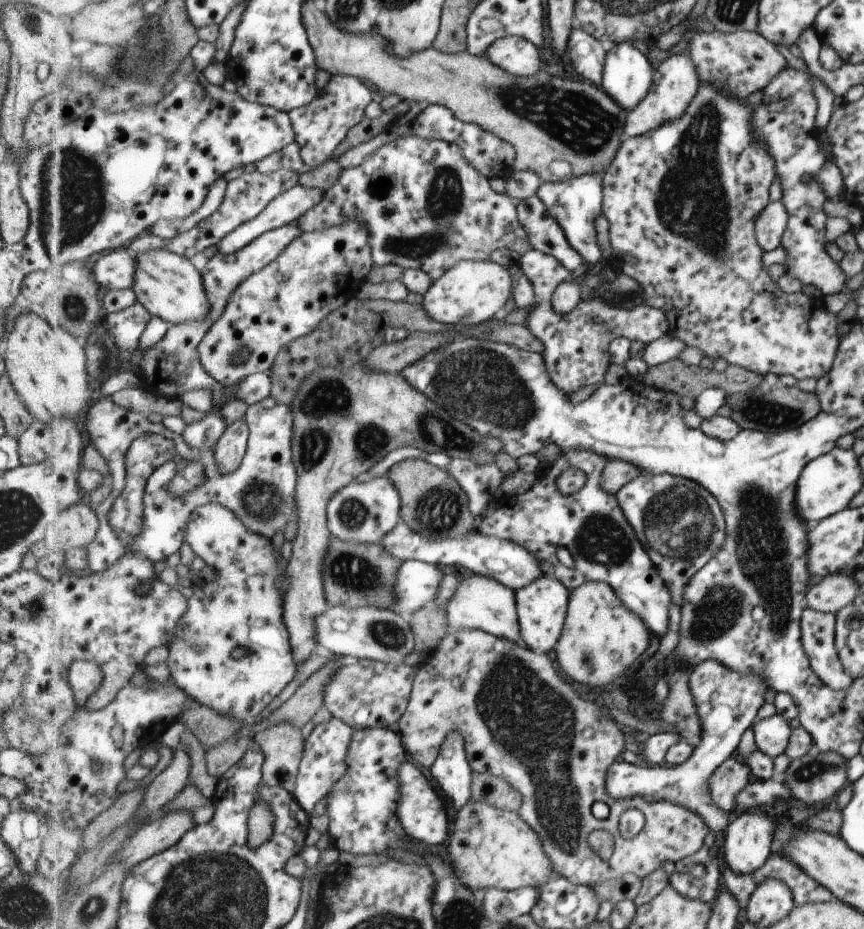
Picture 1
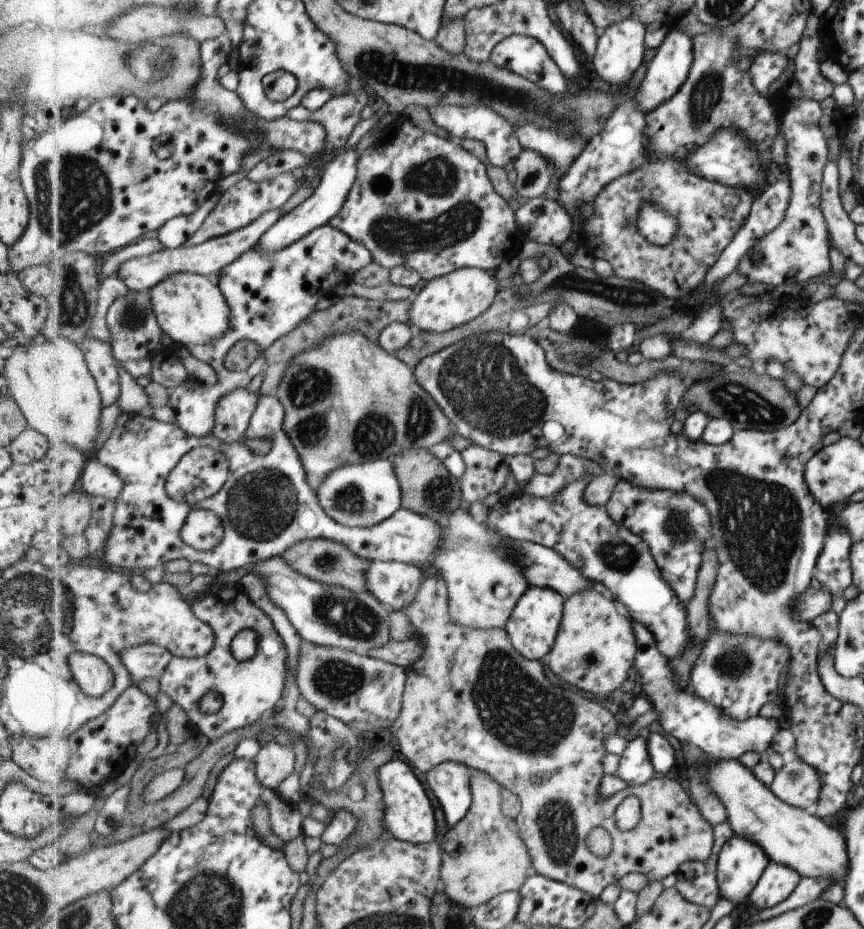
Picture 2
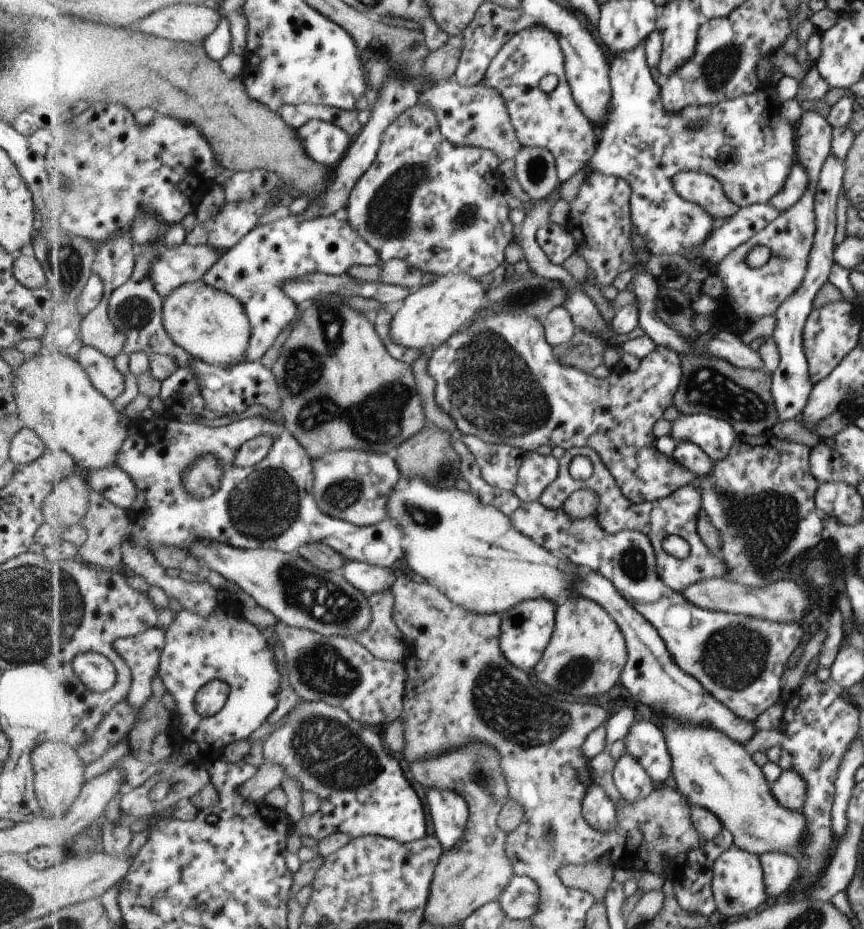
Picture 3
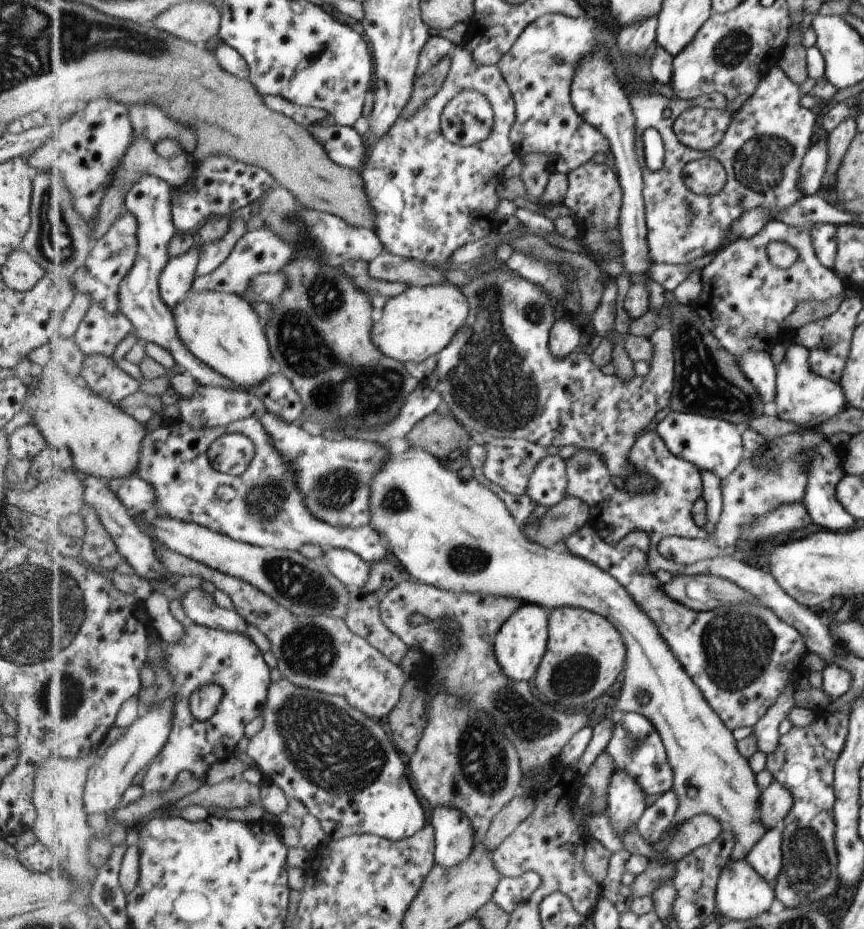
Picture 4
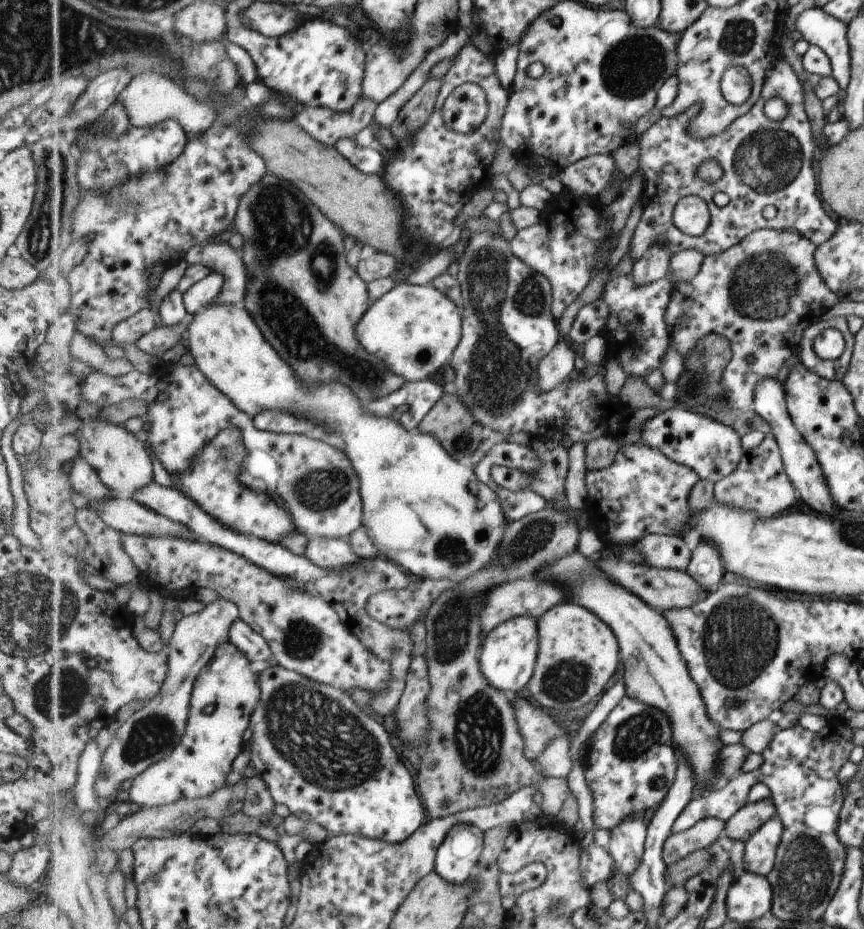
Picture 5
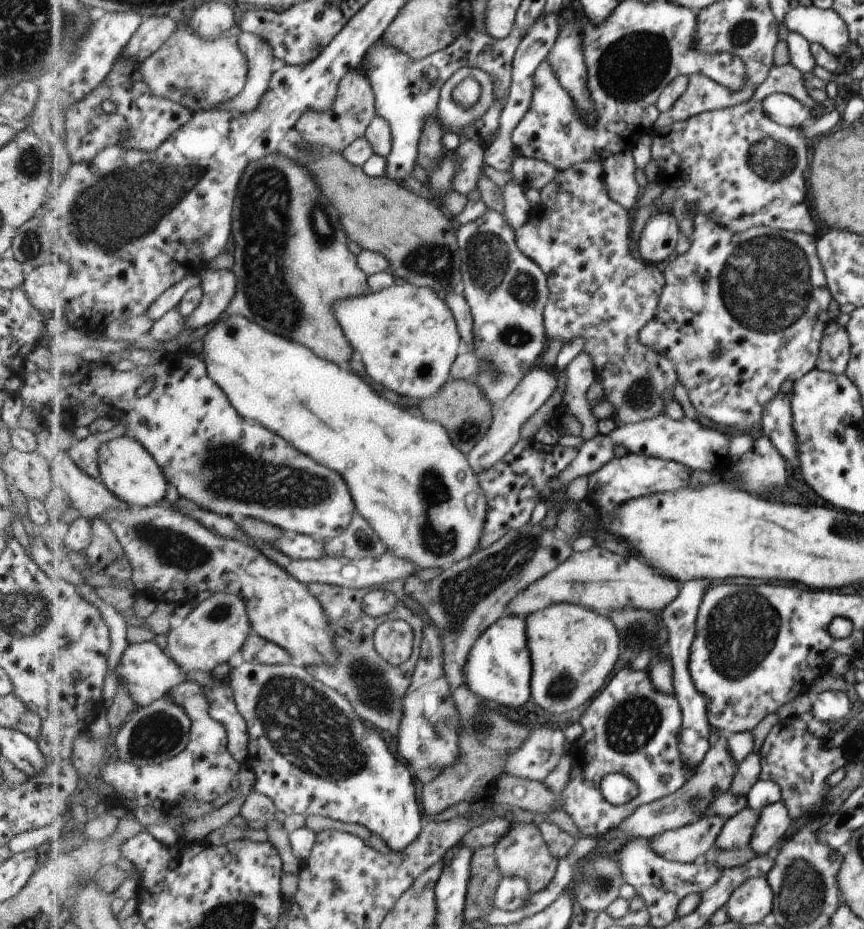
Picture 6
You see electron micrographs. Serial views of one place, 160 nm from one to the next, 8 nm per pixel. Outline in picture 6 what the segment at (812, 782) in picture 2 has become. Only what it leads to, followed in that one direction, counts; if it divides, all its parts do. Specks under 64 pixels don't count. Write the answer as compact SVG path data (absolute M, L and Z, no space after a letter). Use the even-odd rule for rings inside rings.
M744 806L739 812L731 815L723 823L715 839L715 848L733 850L733 848L745 848L745 846L748 846L758 814L759 811L754 811L751 807Z

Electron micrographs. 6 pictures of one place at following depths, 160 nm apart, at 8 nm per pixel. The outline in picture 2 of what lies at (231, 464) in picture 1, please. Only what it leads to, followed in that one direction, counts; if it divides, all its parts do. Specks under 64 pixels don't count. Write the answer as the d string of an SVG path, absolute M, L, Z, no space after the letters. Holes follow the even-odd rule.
M245 388L235 389L235 392L225 395L217 407L218 419L214 436L225 444L243 441L250 418L254 416L258 400L262 396L260 392L248 394Z

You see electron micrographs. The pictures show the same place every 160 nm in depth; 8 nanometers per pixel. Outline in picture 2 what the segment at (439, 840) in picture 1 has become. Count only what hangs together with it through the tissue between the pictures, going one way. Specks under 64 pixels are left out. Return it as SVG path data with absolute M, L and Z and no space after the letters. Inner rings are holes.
M393 758L378 770L378 775L386 804L384 825L390 838L416 845L435 843L435 838L437 838L435 810L421 780L415 776L411 766L405 760Z

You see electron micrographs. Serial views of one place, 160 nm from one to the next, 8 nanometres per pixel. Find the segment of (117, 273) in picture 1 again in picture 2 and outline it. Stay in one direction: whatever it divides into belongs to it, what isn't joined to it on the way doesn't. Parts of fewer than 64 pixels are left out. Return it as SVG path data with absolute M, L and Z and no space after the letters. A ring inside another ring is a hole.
M273 209L263 214L255 222L248 224L245 228L230 232L220 237L209 239L200 245L194 247L179 247L178 249L165 249L144 257L134 258L125 261L118 270L117 276L121 277L131 292L141 293L149 292L154 286L157 286L164 278L170 274L180 272L190 272L205 276L215 277L228 264L235 262L240 256L253 249L259 242L259 239L282 217L282 209Z

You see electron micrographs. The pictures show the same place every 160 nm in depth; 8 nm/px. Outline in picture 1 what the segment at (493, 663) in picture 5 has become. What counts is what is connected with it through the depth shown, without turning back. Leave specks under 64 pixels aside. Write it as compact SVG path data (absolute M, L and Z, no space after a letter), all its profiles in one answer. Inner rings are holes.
M541 575L537 580L517 591L518 623L525 646L534 651L547 653L556 648L566 626L571 590L557 577Z

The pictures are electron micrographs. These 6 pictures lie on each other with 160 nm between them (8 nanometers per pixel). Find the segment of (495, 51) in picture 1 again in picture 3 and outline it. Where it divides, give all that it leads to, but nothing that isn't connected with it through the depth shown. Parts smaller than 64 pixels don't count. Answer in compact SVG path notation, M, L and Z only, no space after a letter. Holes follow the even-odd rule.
M538 26L518 32L495 56L484 82L496 88L506 100L522 146L549 149L555 155L561 182L573 178L597 152L599 138L595 134L595 126L571 96L570 81L566 78L565 54L558 34L551 29ZM549 74L554 74L559 83L547 93L541 90L539 84Z

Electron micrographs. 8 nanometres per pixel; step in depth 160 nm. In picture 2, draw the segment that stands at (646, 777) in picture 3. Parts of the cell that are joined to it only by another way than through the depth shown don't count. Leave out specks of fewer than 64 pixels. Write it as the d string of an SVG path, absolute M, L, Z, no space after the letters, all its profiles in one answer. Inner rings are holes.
M636 737L624 750L618 774L631 788L641 788L657 776L648 747L648 738Z

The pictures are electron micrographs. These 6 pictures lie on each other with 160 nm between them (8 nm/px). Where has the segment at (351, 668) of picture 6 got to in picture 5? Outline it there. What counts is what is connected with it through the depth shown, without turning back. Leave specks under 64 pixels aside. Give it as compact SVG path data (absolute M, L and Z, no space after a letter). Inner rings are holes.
M377 555L375 558L367 560L372 560L372 567L368 571L351 571L342 577L337 574L323 577L315 583L314 590L329 604L334 605L334 609L338 612L339 616L342 617L347 628L349 628L351 632L357 634L359 640L362 640L363 644L366 645L367 648L371 648L371 650L379 656L380 659L389 658L389 660L391 660L392 681L385 691L378 695L376 693L362 691L361 689L352 689L351 692L349 692L349 694L362 706L363 710L366 712L373 711L377 715L386 718L389 716L393 717L393 714L397 712L400 700L402 699L406 682L410 674L410 666L413 660L413 658L411 658L413 642L411 642L411 634L409 631L397 632L397 630L393 630L393 627L387 626L386 624L379 624L379 621L370 615L370 612L368 611L368 602L375 593L407 588L407 586L411 584L411 581L409 581L409 573L402 569L400 564L397 564L395 561L392 561L385 556Z

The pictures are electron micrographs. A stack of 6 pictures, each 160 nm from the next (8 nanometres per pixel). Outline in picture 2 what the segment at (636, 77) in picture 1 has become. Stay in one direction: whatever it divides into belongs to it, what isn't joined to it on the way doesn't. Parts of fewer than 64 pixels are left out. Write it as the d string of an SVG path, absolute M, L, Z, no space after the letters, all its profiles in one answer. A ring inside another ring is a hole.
M629 18L601 31L598 49L592 64L595 72L607 84L610 84L611 89L615 90L622 85L627 85L629 80L635 76L635 72L641 68L645 60L645 52L647 52L645 36L647 36L646 24L635 18Z

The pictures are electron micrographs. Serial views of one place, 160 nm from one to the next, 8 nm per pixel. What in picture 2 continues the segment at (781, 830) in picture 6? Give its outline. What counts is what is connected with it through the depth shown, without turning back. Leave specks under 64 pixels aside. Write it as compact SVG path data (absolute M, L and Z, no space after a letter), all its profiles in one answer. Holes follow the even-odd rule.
M769 861L746 896L747 902L760 911L782 903L798 886L801 877L787 865Z

